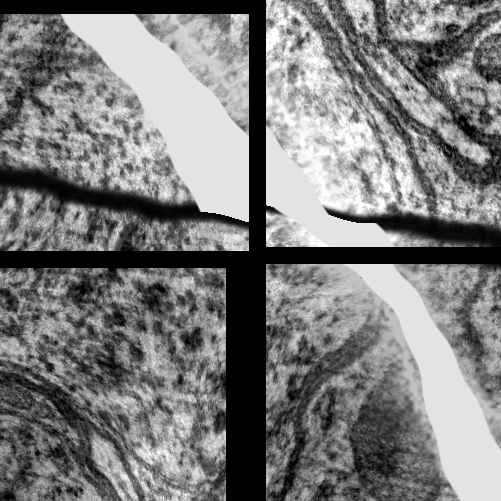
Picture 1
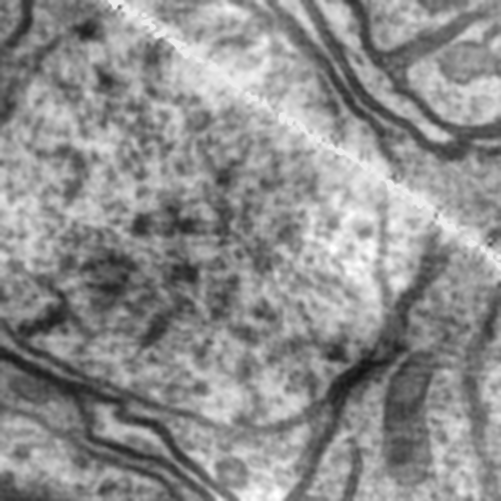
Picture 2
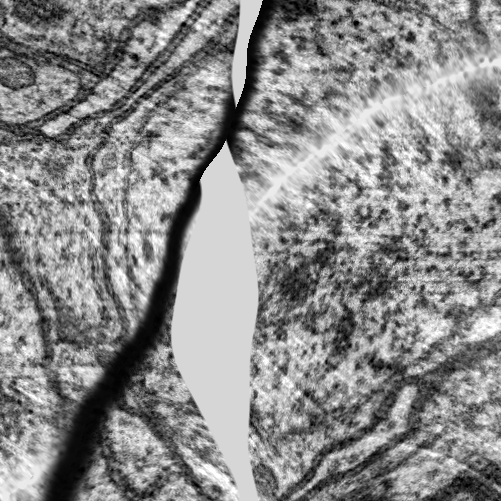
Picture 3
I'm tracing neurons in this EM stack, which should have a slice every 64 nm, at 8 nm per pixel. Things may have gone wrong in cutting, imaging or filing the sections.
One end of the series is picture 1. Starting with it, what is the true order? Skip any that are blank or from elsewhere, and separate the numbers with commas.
1, 2, 3

